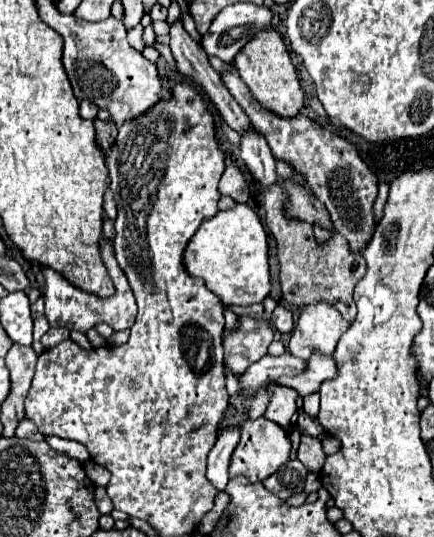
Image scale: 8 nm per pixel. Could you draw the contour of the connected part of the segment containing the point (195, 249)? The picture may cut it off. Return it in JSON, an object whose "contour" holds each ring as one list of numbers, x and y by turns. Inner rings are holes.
{"contour":[[236,203,232,209,218,211,214,217,204,219,186,247,184,263,186,271,202,277,224,305,262,303,272,289,268,235,258,213,246,203]]}

